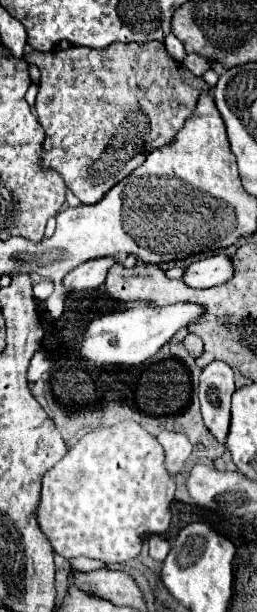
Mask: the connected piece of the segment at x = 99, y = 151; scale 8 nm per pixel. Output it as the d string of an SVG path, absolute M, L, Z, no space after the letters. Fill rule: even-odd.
M114 42L102 50L70 46L68 50L54 52L24 52L28 64L36 64L42 72L40 92L36 98L38 120L46 132L42 142L42 166L56 170L66 186L80 198L82 204L96 204L104 194L138 168L146 154L160 148L178 134L184 122L196 108L196 100L210 86L204 78L188 74L182 62L176 62L164 48L162 42Z

